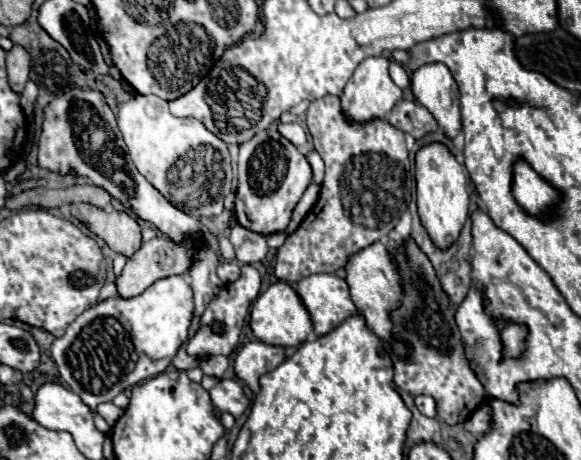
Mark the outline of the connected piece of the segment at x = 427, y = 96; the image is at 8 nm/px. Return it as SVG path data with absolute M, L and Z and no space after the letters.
M441 62L423 64L411 76L415 98L437 118L449 138L461 130L459 88L449 68Z

